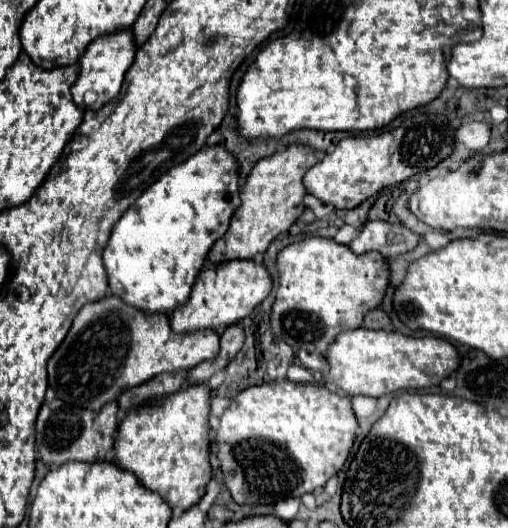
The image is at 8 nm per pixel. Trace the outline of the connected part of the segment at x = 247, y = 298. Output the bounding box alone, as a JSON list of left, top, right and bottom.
[169,260,271,336]

